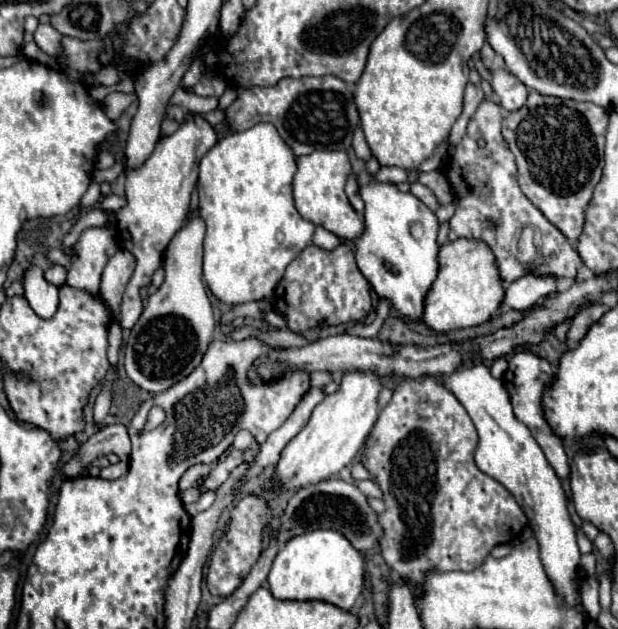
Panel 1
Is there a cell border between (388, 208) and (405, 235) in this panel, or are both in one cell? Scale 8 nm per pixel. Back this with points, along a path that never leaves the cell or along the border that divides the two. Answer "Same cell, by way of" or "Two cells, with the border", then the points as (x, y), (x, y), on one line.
Same cell, by way of (400, 220)

